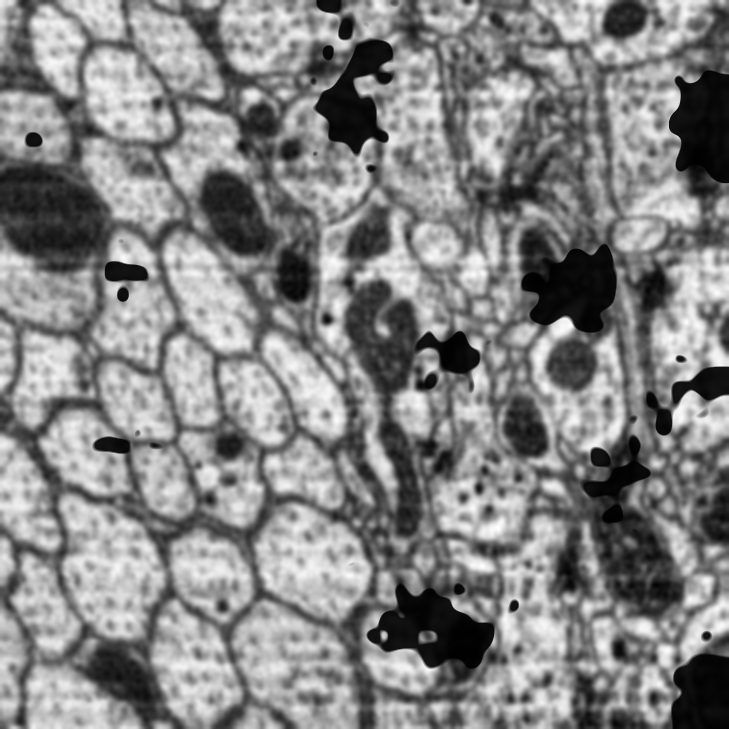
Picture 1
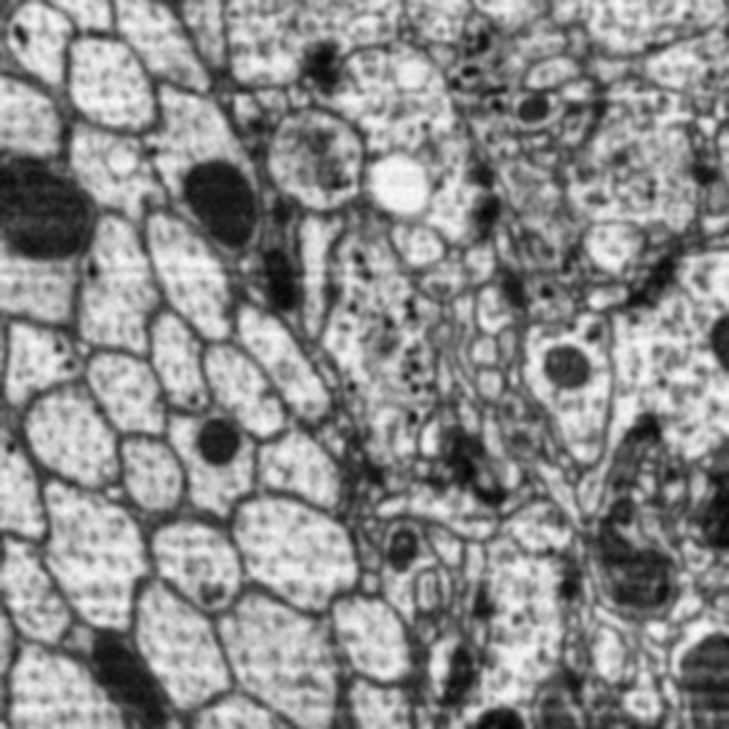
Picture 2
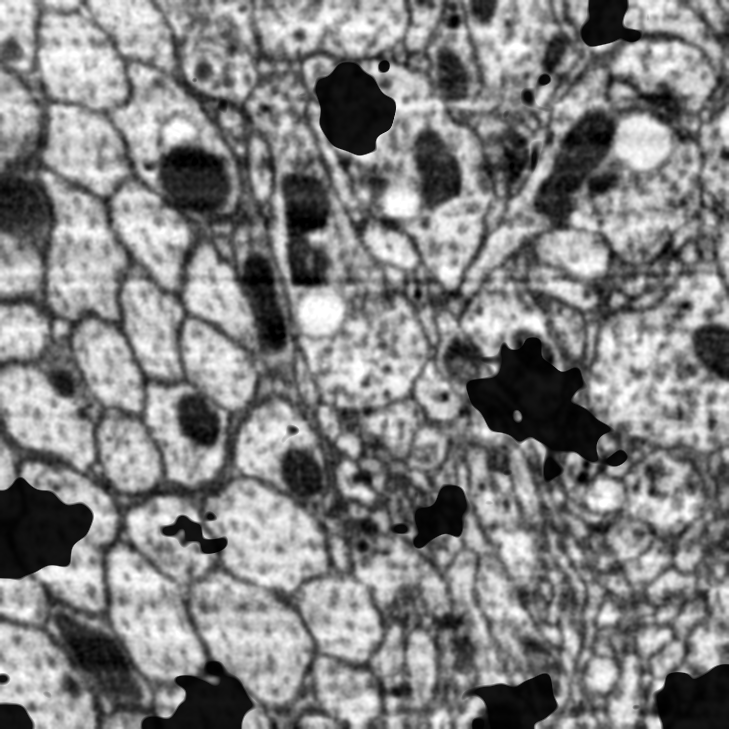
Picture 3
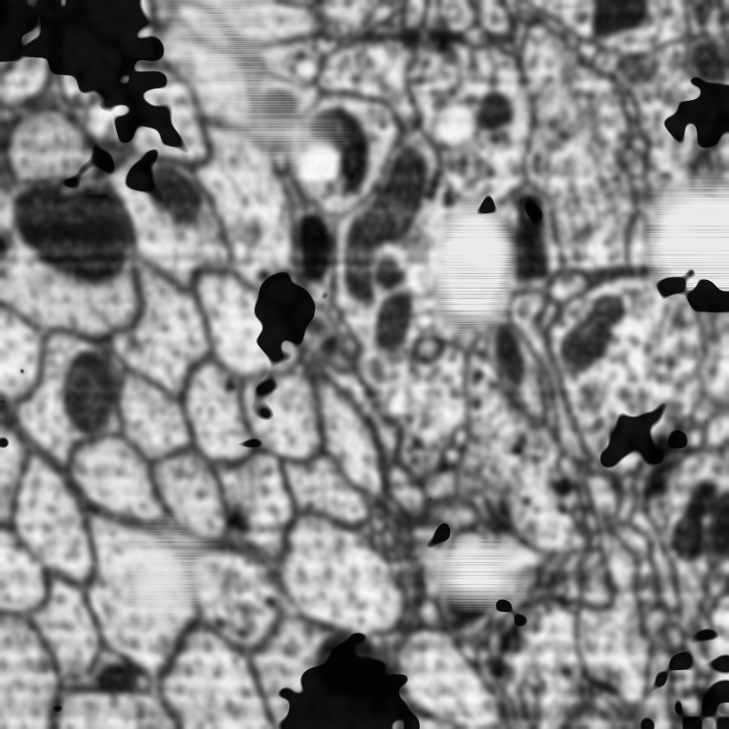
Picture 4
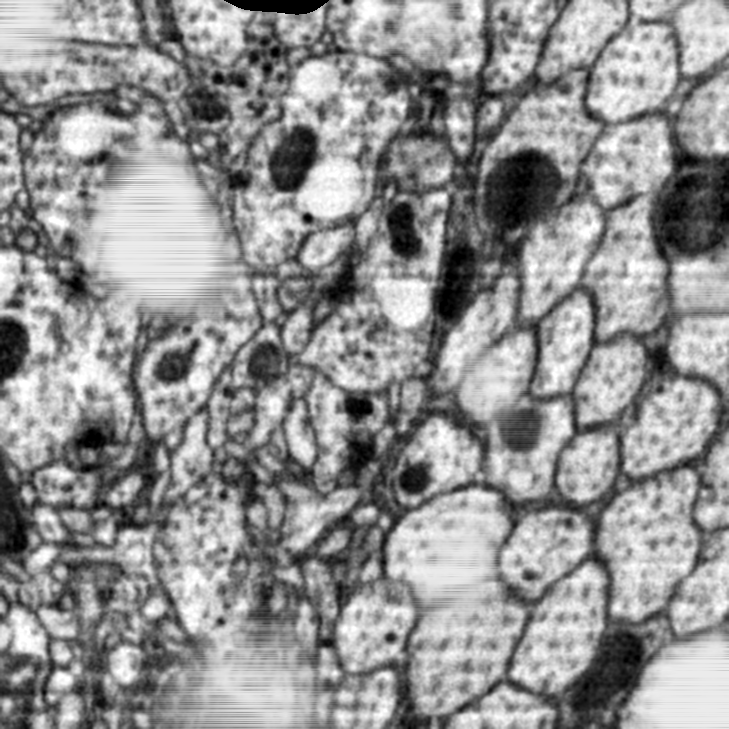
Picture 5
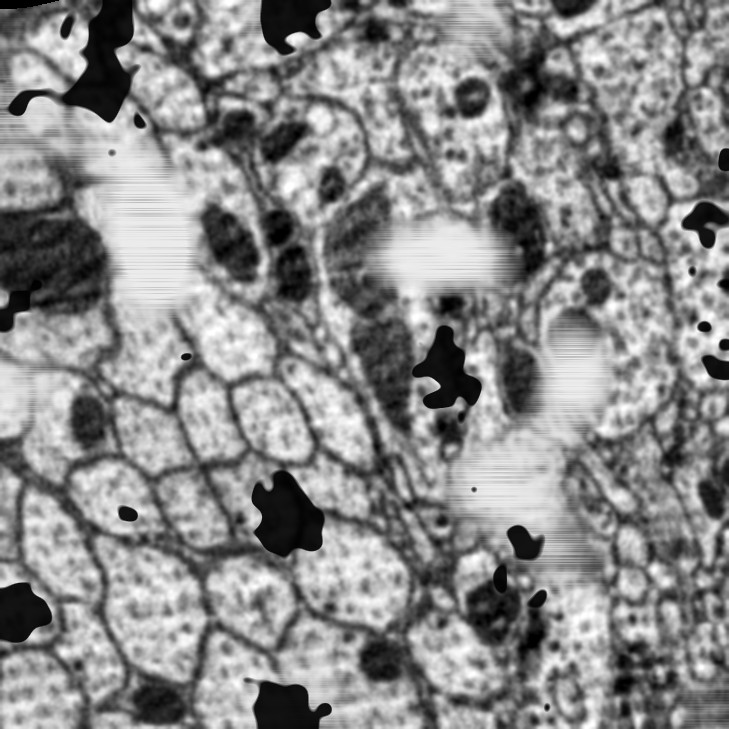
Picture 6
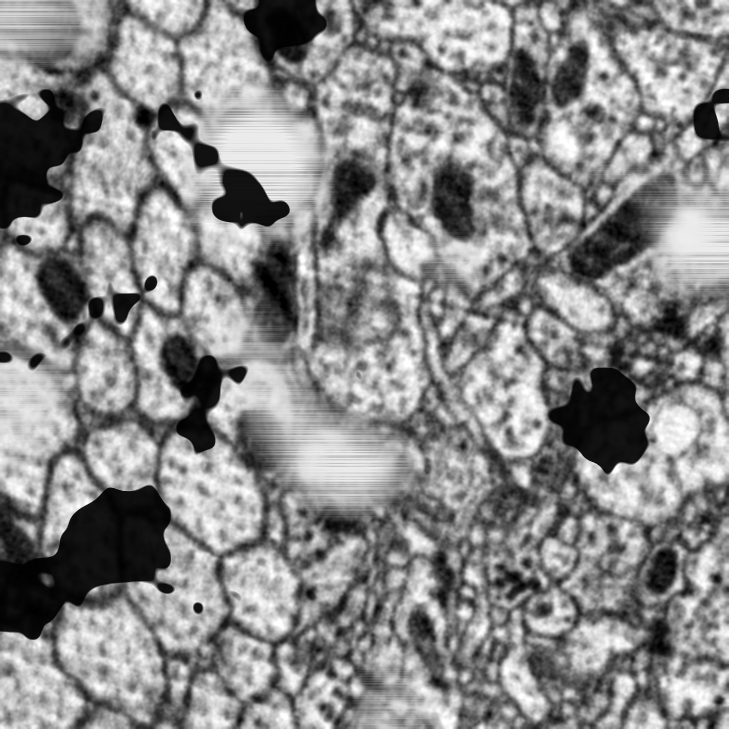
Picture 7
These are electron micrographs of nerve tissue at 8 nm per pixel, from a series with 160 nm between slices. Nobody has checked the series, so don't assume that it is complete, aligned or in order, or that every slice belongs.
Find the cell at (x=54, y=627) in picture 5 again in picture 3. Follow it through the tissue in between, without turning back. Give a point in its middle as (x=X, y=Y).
(x=647, y=642)

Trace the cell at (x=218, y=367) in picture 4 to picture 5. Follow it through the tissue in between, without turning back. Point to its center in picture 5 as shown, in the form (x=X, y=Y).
(x=565, y=336)

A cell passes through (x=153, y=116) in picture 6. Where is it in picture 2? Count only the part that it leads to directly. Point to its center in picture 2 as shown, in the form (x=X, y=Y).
(x=152, y=28)

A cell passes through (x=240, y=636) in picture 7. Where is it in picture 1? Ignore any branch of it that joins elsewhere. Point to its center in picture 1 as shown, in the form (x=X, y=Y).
(x=403, y=728)

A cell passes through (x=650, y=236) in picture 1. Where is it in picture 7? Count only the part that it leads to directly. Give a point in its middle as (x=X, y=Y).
(x=585, y=308)

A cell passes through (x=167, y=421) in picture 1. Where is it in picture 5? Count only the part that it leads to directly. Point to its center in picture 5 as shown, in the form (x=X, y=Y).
(x=611, y=378)

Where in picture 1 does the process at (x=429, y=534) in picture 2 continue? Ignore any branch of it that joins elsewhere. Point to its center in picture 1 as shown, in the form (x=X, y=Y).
(x=466, y=554)

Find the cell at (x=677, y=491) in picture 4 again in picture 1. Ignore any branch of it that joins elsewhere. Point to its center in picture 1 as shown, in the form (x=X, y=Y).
(x=684, y=549)

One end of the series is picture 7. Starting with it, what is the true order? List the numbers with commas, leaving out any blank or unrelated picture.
7, 3, 5, 2, 1, 6, 4

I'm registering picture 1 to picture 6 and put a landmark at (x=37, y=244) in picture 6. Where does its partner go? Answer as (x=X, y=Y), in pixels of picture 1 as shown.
(x=54, y=205)

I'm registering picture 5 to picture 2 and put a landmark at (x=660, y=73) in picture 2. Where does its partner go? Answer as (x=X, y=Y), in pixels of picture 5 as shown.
(x=68, y=73)

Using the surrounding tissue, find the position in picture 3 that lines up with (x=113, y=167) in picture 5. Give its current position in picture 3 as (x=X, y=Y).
(x=615, y=167)

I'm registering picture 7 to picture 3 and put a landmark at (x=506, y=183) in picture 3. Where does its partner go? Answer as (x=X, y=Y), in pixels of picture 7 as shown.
(x=551, y=229)

